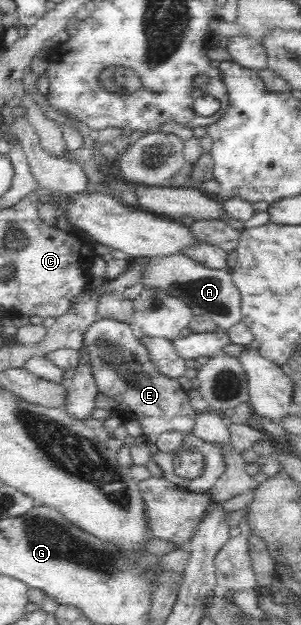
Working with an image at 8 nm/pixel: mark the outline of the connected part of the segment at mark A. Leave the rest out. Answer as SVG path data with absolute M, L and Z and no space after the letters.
M184 253L148 258L142 284L145 288L161 289L181 299L187 303L194 315L208 316L221 333L229 332L231 327L237 326L242 321L241 294L229 270L209 269Z

